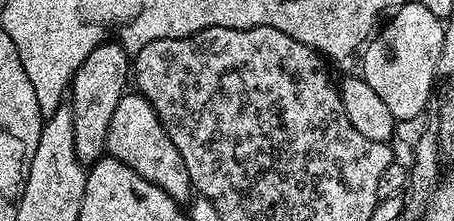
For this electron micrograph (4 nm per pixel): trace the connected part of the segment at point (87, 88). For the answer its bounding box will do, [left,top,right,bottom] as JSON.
[68,42,132,166]

